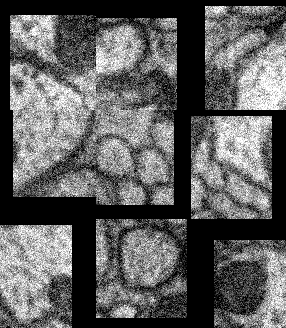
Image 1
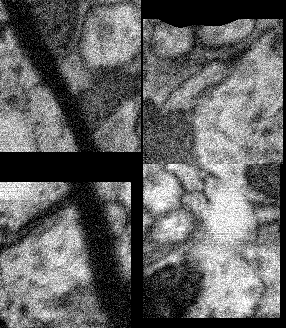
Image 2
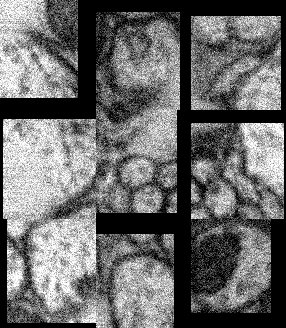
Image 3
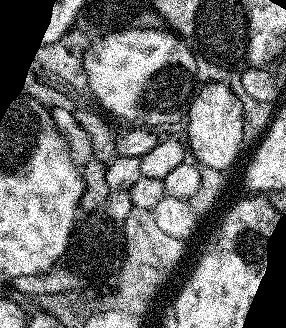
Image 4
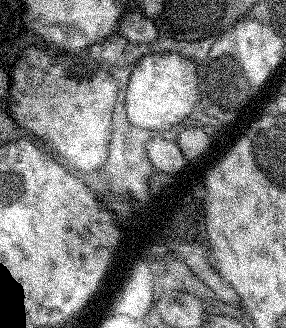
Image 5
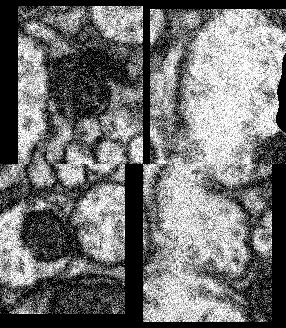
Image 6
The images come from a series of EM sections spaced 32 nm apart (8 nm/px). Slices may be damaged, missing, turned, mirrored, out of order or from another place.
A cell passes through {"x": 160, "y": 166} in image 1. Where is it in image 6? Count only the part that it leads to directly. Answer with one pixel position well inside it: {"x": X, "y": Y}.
{"x": 111, "y": 155}

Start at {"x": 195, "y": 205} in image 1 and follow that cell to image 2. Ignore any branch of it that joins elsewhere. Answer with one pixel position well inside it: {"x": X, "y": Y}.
{"x": 163, "y": 191}

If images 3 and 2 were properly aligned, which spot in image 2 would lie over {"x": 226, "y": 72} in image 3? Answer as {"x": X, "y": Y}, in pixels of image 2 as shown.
{"x": 186, "y": 86}

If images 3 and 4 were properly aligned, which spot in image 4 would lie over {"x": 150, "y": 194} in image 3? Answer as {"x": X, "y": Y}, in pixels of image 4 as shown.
{"x": 175, "y": 185}

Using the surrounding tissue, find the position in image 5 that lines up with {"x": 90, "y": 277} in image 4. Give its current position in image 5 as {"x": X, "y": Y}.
{"x": 168, "y": 237}

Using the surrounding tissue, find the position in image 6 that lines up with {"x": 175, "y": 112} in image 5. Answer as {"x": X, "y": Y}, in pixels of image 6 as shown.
{"x": 88, "y": 201}

